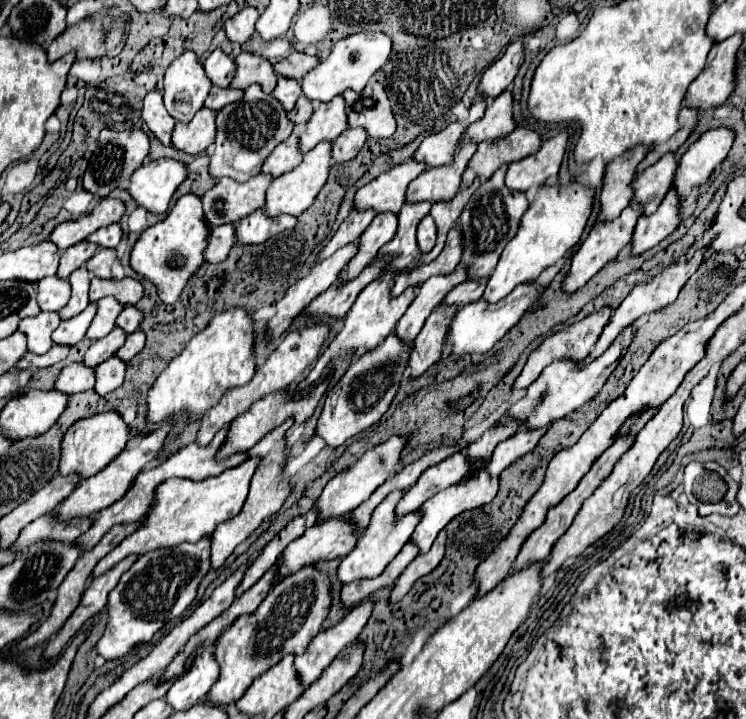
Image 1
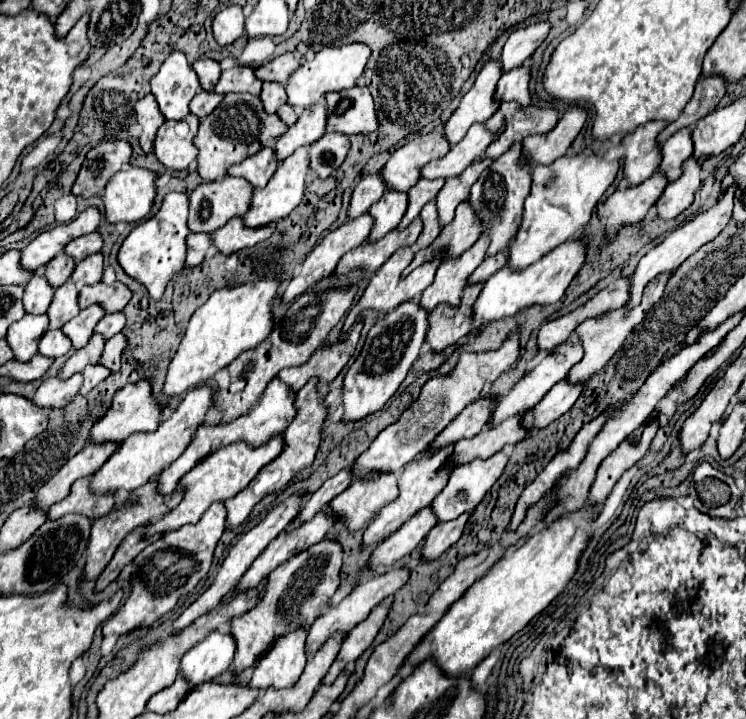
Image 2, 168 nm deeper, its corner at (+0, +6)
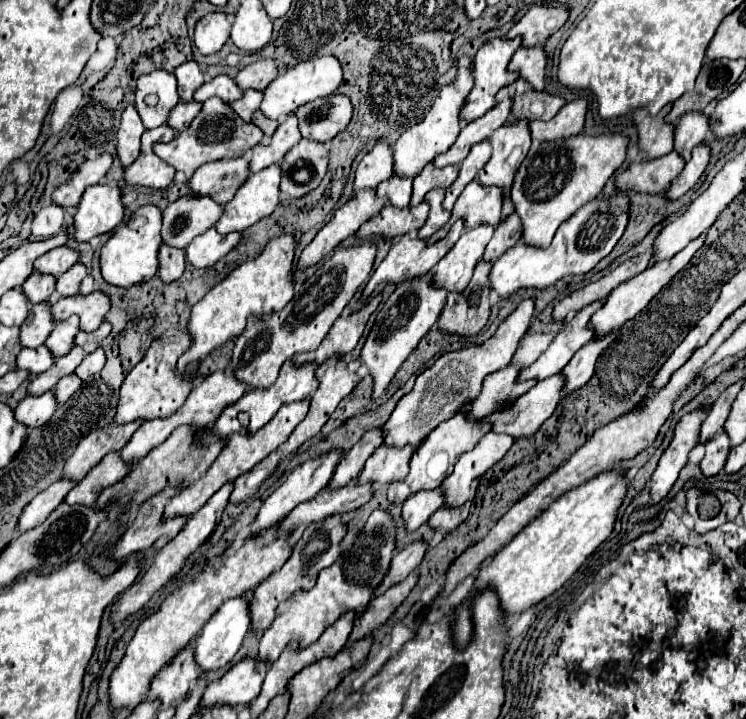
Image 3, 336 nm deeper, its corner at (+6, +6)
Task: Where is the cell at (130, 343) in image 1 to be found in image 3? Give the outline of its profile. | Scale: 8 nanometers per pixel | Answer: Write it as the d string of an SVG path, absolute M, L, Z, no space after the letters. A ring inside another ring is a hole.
M98 348L98 350L94 350L92 354L88 354L86 360L82 360L82 364L80 364L74 372L76 372L82 380L86 380L88 376L100 372L100 370L104 368L104 362L106 362L106 354L104 354L102 348Z

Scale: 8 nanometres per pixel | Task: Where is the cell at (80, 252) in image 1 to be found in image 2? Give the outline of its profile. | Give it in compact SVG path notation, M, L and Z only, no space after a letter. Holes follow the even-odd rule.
M60 254L60 256L54 256L54 258L46 264L44 276L46 276L46 280L48 280L48 284L50 284L52 288L58 288L58 286L62 286L62 284L70 278L72 270L74 270L74 262L68 260L66 254Z

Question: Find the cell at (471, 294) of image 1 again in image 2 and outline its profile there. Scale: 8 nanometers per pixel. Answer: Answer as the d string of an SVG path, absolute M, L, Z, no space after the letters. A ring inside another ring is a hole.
M508 250L498 252L496 256L486 256L486 260L484 260L484 262L474 270L474 274L470 276L470 284L486 282L494 272L498 272L498 270L506 264L506 258L508 258Z

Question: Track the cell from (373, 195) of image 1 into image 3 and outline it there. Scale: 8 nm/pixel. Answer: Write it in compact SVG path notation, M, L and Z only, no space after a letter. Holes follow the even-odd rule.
M460 56L458 60L458 78L450 84L450 86L444 86L438 94L438 98L434 100L434 106L432 110L426 114L426 118L408 128L400 138L398 142L394 144L394 174L396 176L408 176L408 178L414 178L422 172L422 168L426 164L430 164L430 160L440 154L440 152L446 152L454 140L458 138L460 134L460 120L458 120L458 112L462 108L462 100L464 96L470 92L470 84L472 84L472 62L466 58L466 56Z

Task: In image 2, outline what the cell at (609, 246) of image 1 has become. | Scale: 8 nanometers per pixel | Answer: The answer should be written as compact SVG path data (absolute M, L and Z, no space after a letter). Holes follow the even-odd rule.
M658 170L646 182L638 186L618 188L612 196L608 196L606 202L598 206L598 216L606 220L608 238L614 238L620 226L644 220L648 210L662 196L666 184L668 184L668 178L664 176L664 172Z

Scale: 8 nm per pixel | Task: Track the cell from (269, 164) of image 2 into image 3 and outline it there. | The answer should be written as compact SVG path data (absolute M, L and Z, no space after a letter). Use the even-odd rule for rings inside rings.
M246 156L232 158L232 160L216 160L210 164L204 164L194 172L194 176L188 180L194 194L200 196L214 196L220 204L228 204L234 194L242 188L242 184L250 176L250 160Z

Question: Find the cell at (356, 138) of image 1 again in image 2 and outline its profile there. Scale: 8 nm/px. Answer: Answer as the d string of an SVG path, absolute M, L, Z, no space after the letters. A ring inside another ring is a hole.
M338 132L324 134L320 140L308 146L310 154L310 174L316 174L320 180L328 178L332 174L332 168L338 168L346 152L350 148L350 138Z

